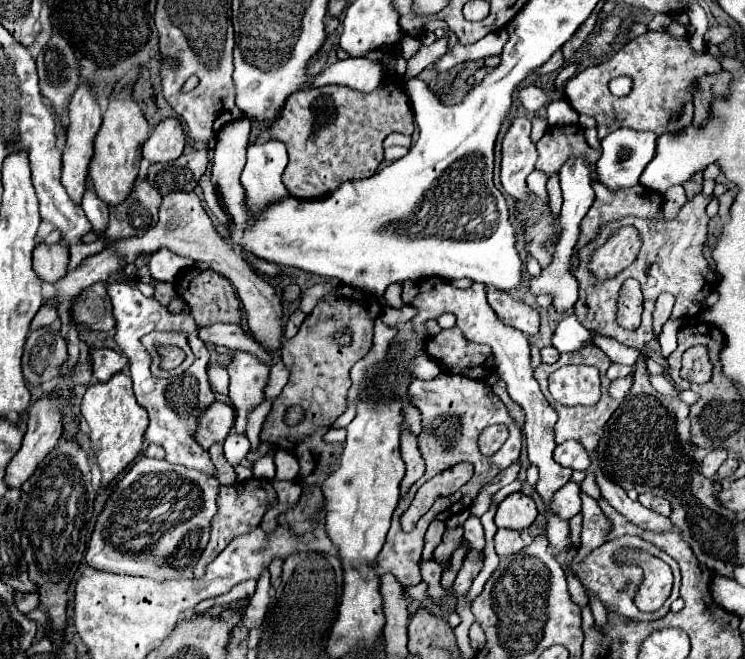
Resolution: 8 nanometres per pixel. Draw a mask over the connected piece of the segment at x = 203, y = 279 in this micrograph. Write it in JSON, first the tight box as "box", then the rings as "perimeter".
{"box":[180,270,241,325],"perimeter":[[[213,270],[196,273],[190,287],[180,295],[188,307],[190,317],[198,325],[226,323],[239,325],[241,310],[230,281]]]}

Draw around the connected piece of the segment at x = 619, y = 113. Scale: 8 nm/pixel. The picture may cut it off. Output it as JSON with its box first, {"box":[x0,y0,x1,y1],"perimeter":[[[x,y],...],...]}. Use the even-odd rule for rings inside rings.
{"box":[566,31,722,139],"perimeter":[[[648,31],[648,33],[628,41],[610,59],[574,75],[566,83],[566,97],[568,97],[570,105],[574,107],[574,111],[586,113],[586,115],[590,115],[598,121],[596,129],[598,129],[600,139],[604,139],[608,133],[612,133],[620,127],[630,127],[630,129],[636,129],[636,131],[652,131],[656,135],[662,135],[662,133],[668,133],[668,131],[680,131],[680,129],[684,129],[692,123],[692,111],[694,111],[694,107],[692,107],[692,87],[694,87],[700,75],[708,75],[708,73],[714,73],[714,71],[720,71],[720,69],[722,67],[720,67],[720,61],[716,57],[706,55],[706,53],[696,55],[690,49],[688,39],[668,37],[666,31],[658,31],[658,33]],[[618,75],[630,75],[632,81],[634,81],[632,91],[626,97],[614,97],[608,91],[608,81],[618,77]]]}

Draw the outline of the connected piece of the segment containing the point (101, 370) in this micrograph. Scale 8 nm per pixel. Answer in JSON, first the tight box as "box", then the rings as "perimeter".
{"box":[92,349,128,381],"perimeter":[[[92,349],[92,371],[100,381],[108,381],[114,373],[124,371],[128,359],[110,349]]]}

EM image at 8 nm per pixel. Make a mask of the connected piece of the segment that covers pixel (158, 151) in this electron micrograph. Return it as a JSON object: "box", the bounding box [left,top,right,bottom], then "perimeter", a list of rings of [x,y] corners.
{"box":[142,119,186,163],"perimeter":[[[164,119],[158,123],[150,135],[150,139],[142,147],[144,159],[150,163],[166,163],[174,161],[182,155],[186,145],[186,133],[178,119]]]}

